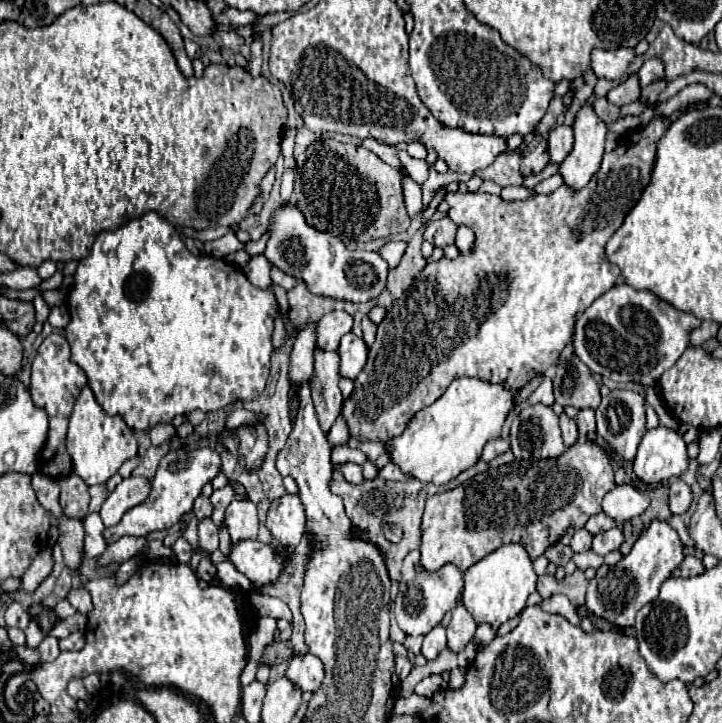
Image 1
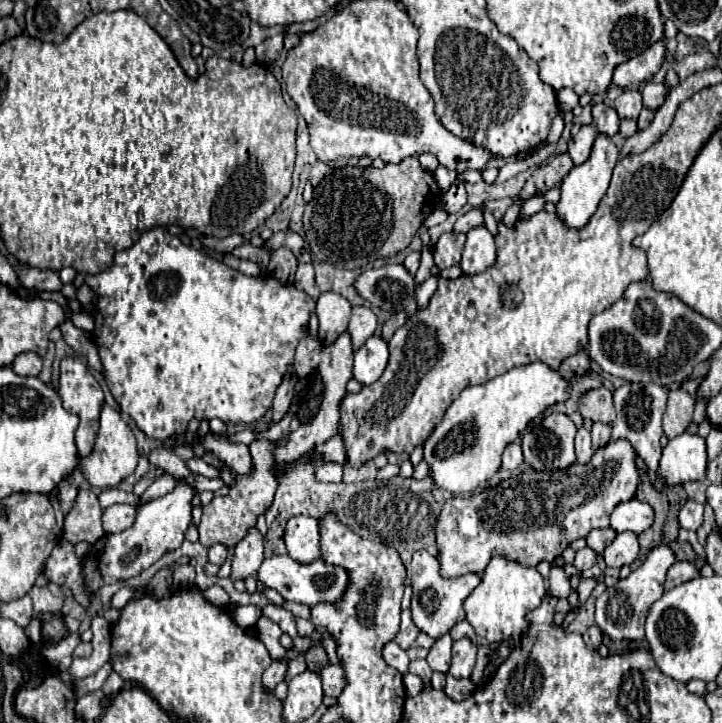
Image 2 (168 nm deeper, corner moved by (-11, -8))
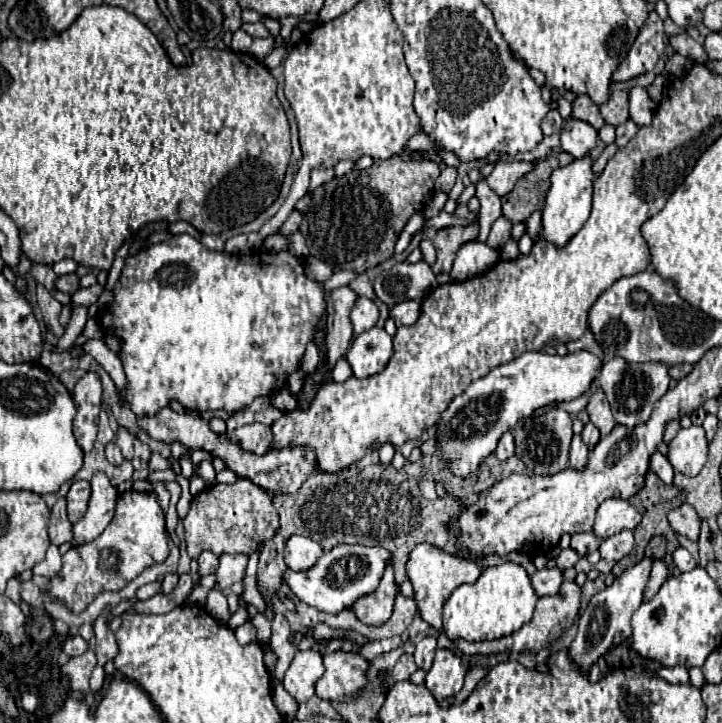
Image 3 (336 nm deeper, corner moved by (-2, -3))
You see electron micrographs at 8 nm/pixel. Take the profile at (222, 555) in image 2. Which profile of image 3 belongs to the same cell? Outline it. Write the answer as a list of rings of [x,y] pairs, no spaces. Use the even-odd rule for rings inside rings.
[[[202,551],[198,557],[198,565],[200,565],[200,575],[214,573],[218,569],[218,557],[212,551]]]

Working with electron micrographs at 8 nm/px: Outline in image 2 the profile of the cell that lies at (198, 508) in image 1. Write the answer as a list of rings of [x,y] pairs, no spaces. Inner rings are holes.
[[[255,440],[249,450],[253,456],[253,472],[247,476],[239,476],[235,480],[235,486],[229,488],[227,496],[213,498],[207,506],[203,506],[203,516],[199,522],[199,542],[209,548],[213,544],[223,544],[225,548],[233,548],[237,542],[241,542],[249,528],[255,528],[257,518],[265,514],[273,502],[275,490],[277,490],[277,478],[273,474],[273,448],[275,442],[269,440]]]

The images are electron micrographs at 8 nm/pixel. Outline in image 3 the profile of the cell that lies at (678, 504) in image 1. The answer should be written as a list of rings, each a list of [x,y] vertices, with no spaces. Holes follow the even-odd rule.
[[[684,503],[684,505],[680,505],[678,509],[670,511],[668,521],[670,521],[670,527],[672,527],[676,533],[680,533],[680,535],[684,535],[684,537],[688,537],[688,539],[692,539],[692,541],[698,541],[700,517],[696,515],[696,511],[694,511],[688,503]]]

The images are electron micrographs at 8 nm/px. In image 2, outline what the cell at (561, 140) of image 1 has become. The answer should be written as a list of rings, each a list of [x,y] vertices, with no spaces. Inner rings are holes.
[[[581,126],[577,136],[569,140],[569,156],[573,158],[575,164],[583,164],[589,158],[595,138],[597,138],[597,130],[593,126]]]

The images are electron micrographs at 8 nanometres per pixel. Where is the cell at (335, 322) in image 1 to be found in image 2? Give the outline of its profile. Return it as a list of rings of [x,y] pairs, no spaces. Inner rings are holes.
[[[357,306],[351,310],[351,320],[349,320],[349,334],[353,338],[353,348],[361,348],[367,338],[373,336],[377,328],[377,316],[371,308],[365,308],[365,306]]]

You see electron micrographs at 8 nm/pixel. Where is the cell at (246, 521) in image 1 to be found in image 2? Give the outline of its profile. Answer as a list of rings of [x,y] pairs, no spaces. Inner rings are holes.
[[[251,528],[249,534],[235,546],[233,560],[231,560],[231,580],[245,580],[247,576],[255,576],[263,562],[263,538],[257,528]]]

